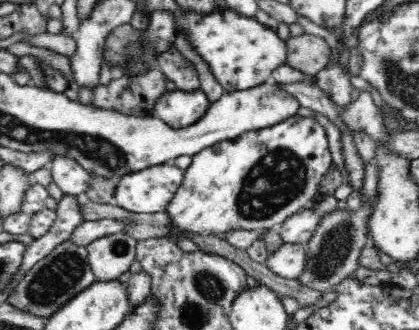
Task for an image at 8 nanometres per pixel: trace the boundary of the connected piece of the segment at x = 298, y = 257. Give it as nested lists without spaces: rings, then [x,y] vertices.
[[[282,244],[269,254],[265,265],[280,278],[297,279],[306,266],[306,250],[302,244]]]

